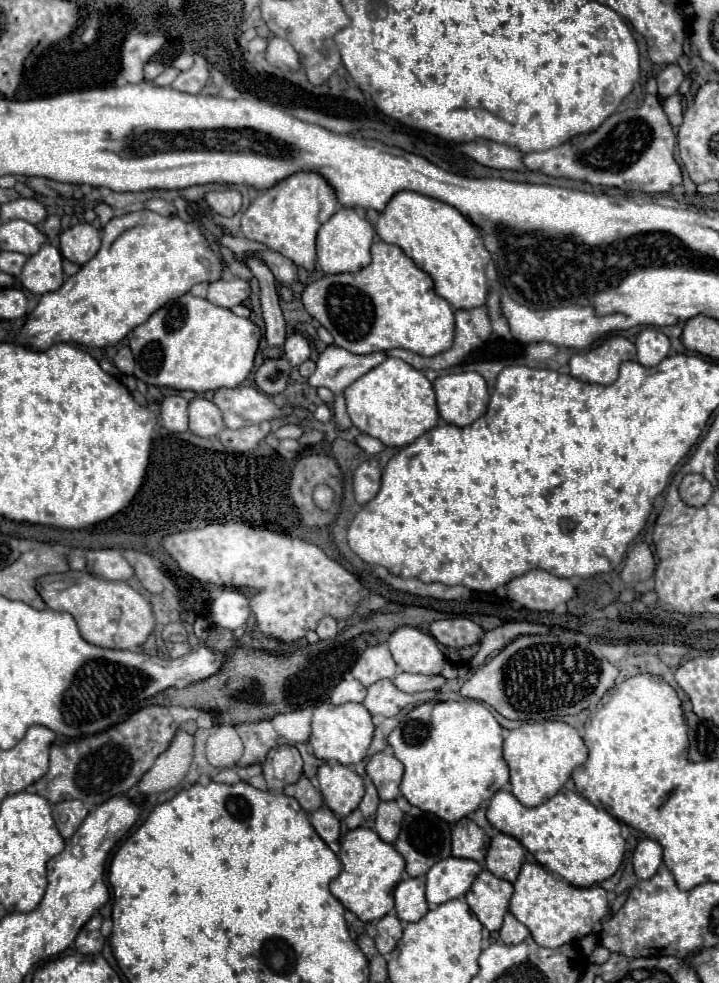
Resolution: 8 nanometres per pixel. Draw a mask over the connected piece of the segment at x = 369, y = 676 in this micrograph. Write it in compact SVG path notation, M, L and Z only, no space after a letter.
M378 644L372 648L366 648L364 654L358 658L358 662L352 668L352 676L360 680L364 686L372 686L374 682L382 678L394 678L396 676L396 662L388 650L386 644Z

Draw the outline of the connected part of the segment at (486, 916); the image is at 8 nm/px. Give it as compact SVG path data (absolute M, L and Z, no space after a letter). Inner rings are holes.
M482 870L474 880L472 888L468 890L466 902L478 916L478 920L484 924L484 928L494 932L502 926L512 894L514 886L508 880L502 880L492 872Z

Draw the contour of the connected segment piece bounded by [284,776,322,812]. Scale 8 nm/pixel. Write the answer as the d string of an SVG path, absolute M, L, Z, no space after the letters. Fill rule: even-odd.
M302 776L296 784L286 786L284 794L296 798L306 812L314 812L314 810L318 810L322 806L322 794L320 794L320 790L314 788L312 782L306 776Z

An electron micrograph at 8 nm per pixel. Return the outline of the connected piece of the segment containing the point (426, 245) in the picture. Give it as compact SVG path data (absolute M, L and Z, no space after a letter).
M398 192L384 212L380 212L376 232L384 242L402 248L402 252L434 280L434 292L452 308L472 310L486 304L498 272L482 242L480 230L456 208L416 192Z

